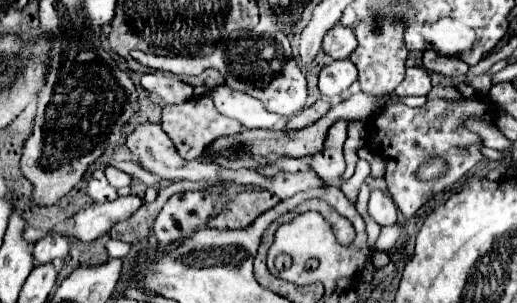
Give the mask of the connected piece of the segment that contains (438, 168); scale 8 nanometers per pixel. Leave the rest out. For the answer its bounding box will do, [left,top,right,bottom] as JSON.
[416,156,446,180]

